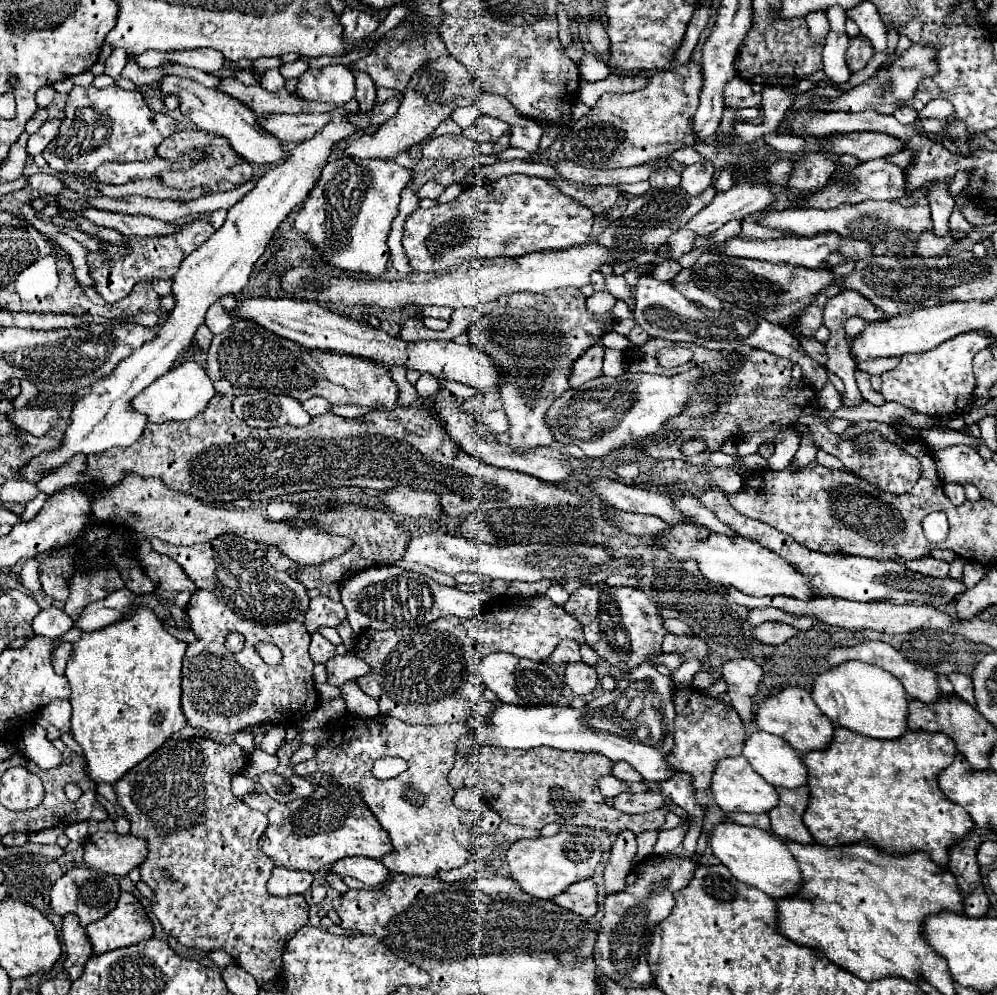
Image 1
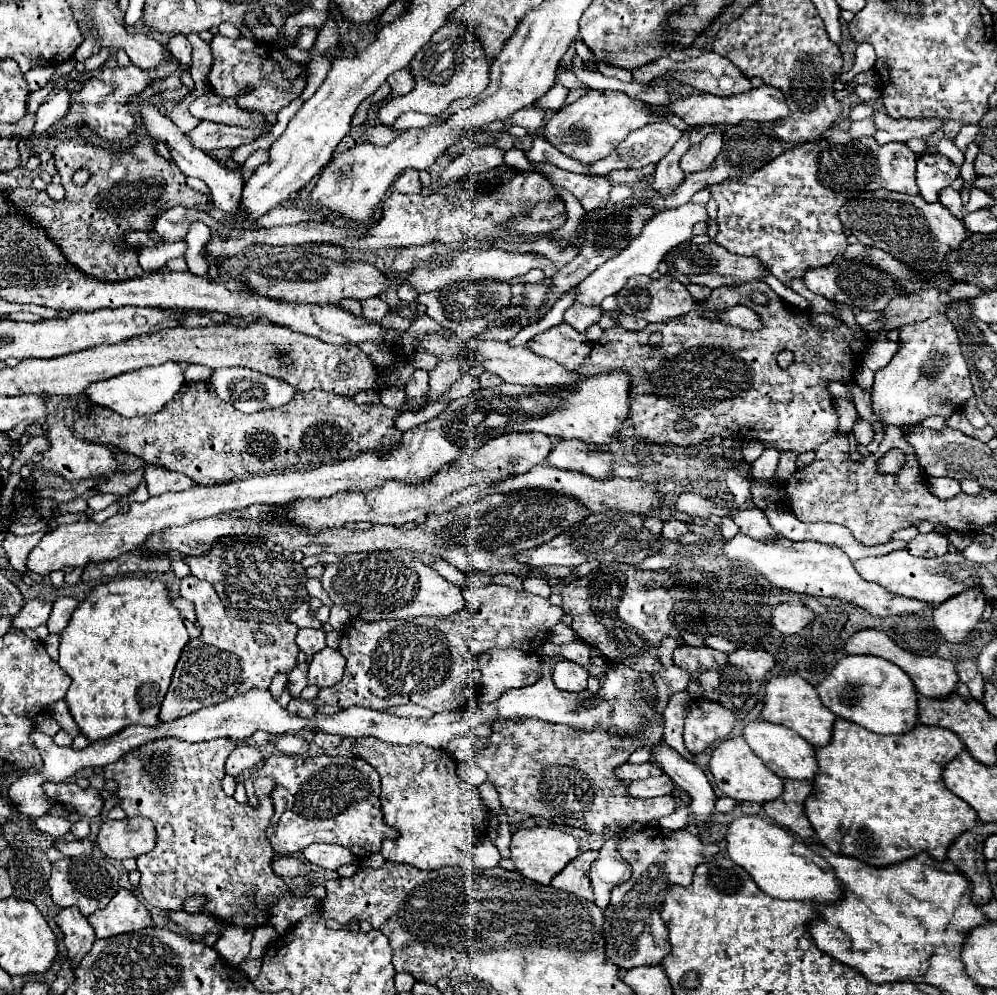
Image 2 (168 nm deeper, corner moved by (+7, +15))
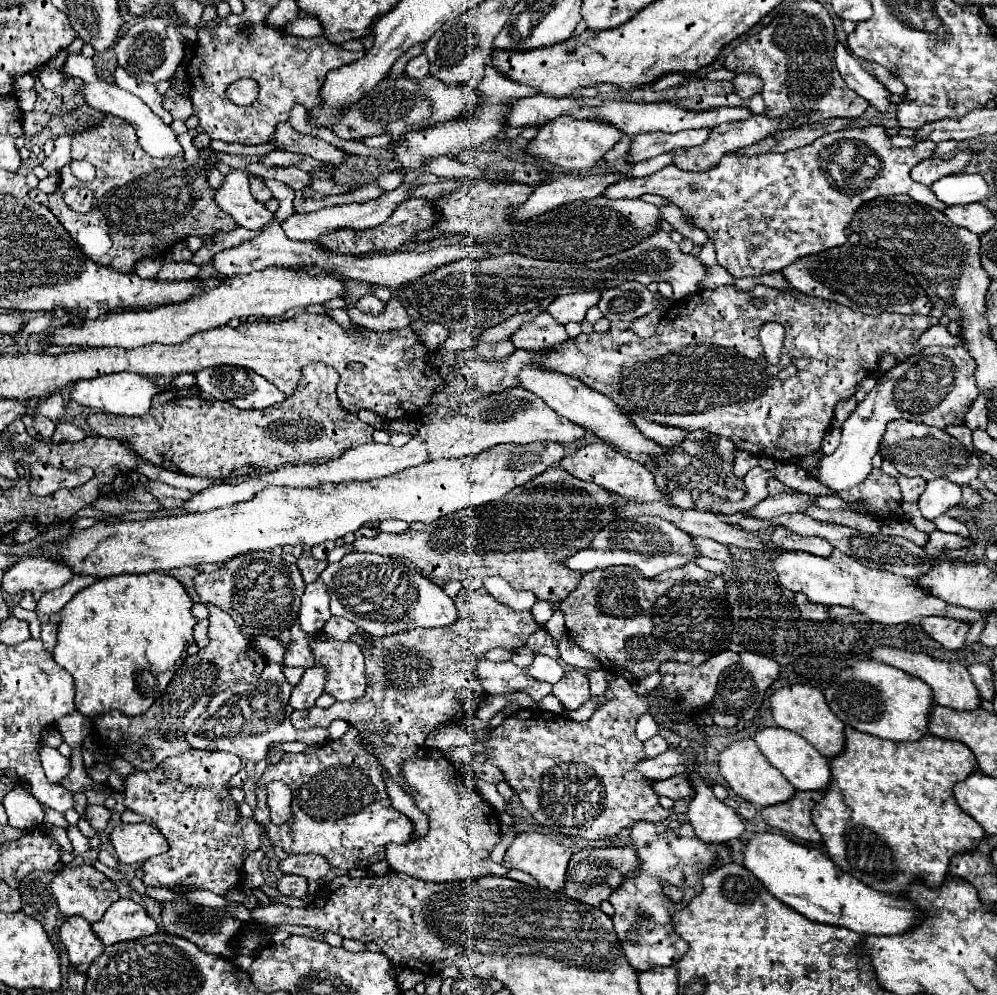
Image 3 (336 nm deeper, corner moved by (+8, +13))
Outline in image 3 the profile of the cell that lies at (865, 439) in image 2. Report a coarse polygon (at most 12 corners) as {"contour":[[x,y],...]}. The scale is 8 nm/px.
{"contour":[[925,347],[879,377],[815,479],[863,483],[887,421],[963,425],[979,395],[965,347]]}

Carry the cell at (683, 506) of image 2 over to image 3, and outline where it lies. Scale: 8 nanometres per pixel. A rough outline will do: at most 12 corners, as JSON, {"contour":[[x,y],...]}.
{"contour":[[777,493],[757,507],[753,517],[775,519],[785,513],[807,513],[811,495]]}

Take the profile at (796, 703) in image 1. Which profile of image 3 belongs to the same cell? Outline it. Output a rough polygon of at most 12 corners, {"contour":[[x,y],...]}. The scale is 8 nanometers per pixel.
{"contour":[[795,683],[771,695],[779,727],[823,757],[845,749],[845,723],[817,687]]}

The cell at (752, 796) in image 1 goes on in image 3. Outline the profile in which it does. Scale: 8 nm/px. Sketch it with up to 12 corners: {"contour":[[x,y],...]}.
{"contour":[[753,739],[729,745],[719,769],[749,803],[769,807],[795,795]]}

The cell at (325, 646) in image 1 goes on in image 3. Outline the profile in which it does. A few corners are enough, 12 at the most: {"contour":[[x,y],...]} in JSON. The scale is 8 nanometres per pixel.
{"contour":[[295,625],[285,653],[287,667],[313,667],[313,653],[305,647],[305,633]]}

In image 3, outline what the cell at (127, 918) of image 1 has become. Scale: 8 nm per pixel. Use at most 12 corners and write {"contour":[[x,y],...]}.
{"contour":[[119,899],[93,931],[105,945],[159,933],[141,905]]}

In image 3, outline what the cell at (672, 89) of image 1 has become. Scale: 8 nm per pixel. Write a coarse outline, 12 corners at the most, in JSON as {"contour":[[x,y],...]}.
{"contour":[[569,117],[543,125],[525,155],[593,169],[623,133]]}

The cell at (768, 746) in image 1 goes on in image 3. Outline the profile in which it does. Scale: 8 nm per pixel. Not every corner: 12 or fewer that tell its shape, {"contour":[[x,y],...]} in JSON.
{"contour":[[767,727],[755,743],[797,791],[825,791],[829,761],[801,735]]}

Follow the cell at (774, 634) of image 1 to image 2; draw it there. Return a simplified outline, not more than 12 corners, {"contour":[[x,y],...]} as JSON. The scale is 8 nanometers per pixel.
{"contour":[[798,601],[772,609],[772,627],[784,635],[802,631],[814,613]]}

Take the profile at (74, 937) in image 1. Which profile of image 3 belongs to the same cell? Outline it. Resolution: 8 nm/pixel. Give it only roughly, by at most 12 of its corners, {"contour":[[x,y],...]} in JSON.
{"contour":[[77,915],[61,925],[71,965],[87,973],[105,949],[91,923]]}

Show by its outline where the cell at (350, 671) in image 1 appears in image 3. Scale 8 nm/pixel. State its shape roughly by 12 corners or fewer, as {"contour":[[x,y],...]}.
{"contour":[[311,667],[293,687],[291,707],[311,709],[323,693],[325,671]]}

